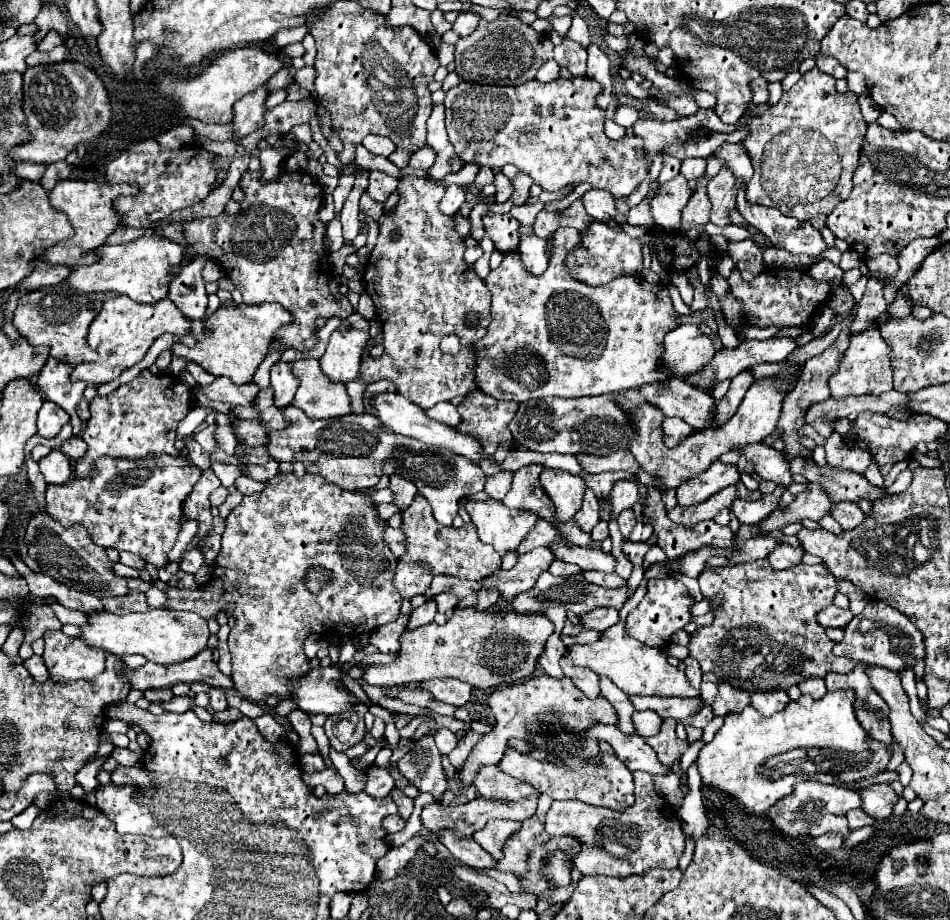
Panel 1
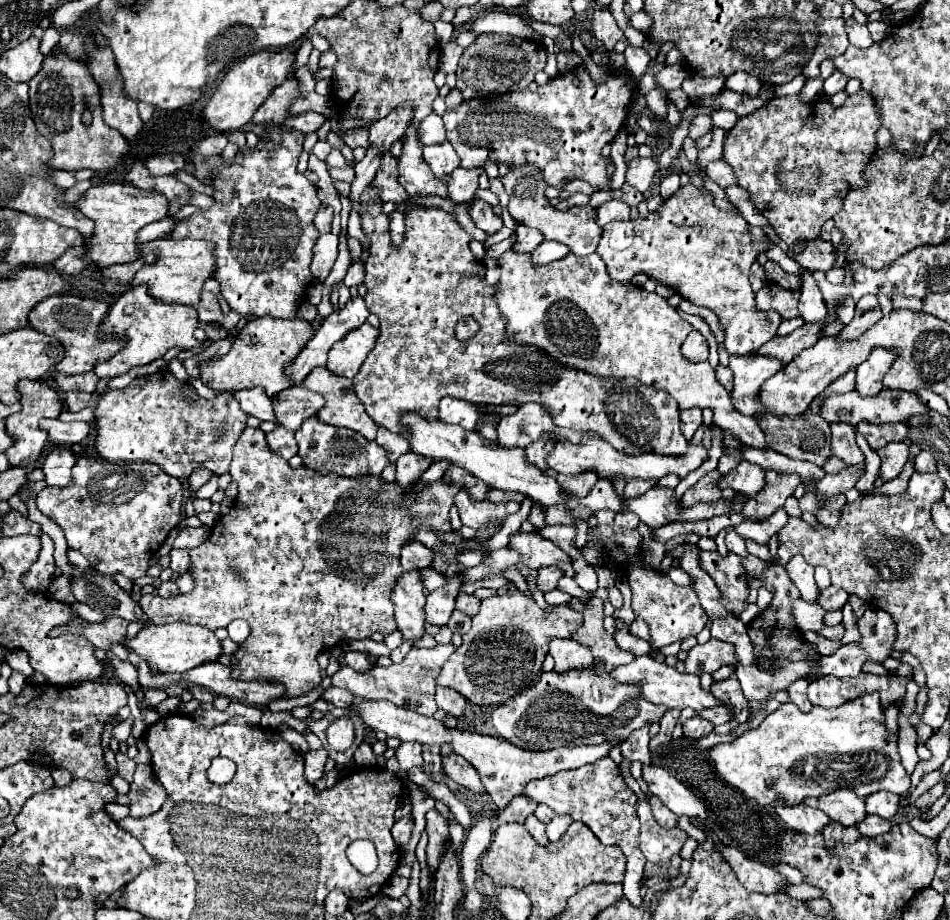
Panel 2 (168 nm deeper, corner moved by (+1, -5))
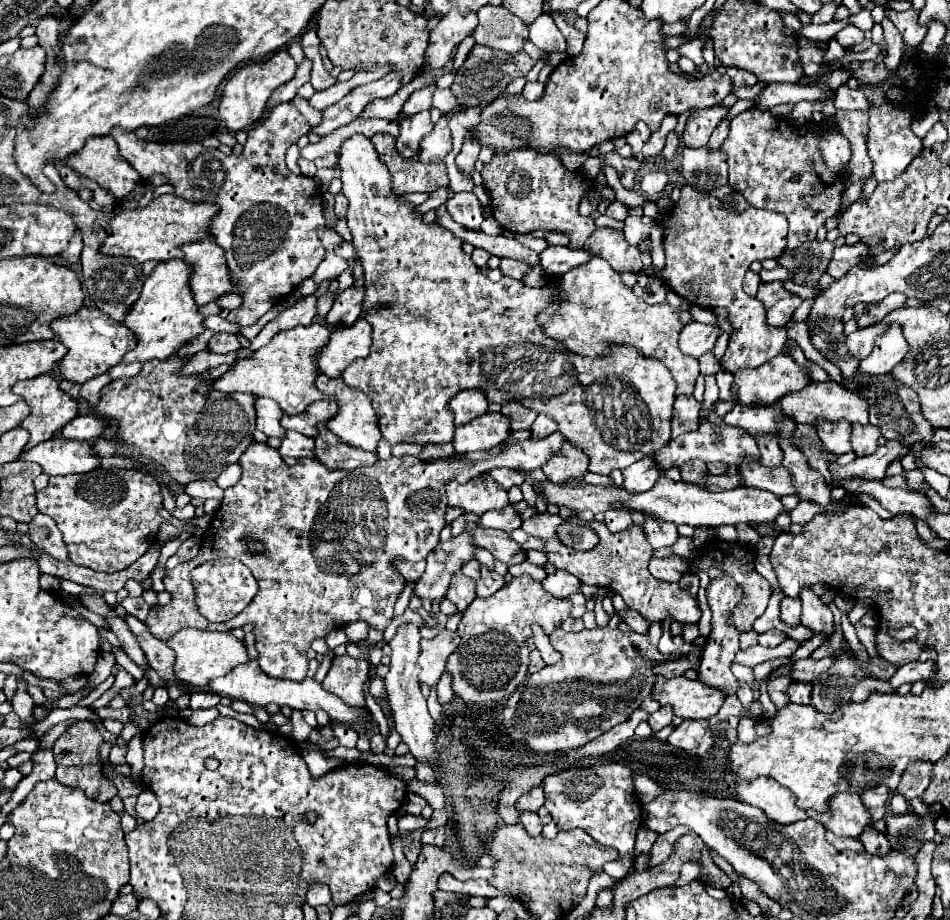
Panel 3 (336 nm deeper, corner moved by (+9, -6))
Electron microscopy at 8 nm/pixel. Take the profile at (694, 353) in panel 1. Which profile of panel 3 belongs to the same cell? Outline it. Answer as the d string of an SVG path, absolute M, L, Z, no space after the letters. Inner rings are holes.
M688 322L680 334L680 350L692 358L700 358L714 348L722 330L712 324Z

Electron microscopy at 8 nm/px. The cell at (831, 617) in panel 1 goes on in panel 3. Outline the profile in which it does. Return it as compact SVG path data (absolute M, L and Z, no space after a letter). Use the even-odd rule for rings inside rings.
M784 596L782 602L780 602L780 608L782 608L782 622L786 622L788 626L798 626L800 624L800 612L802 612L800 598Z

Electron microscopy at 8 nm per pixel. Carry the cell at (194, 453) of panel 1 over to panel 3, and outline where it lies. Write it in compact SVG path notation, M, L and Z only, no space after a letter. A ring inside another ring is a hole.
M196 480L196 482L186 486L186 494L196 498L196 500L206 500L206 498L222 500L224 490L214 480Z

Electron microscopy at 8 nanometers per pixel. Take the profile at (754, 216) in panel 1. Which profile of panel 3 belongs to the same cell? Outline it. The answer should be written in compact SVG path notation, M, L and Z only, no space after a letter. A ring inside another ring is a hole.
M862 242L854 244L854 246L840 246L834 250L834 258L828 266L828 274L832 278L840 278L850 268L864 266L864 260L868 260L868 258L872 258L872 254L868 252L868 246Z

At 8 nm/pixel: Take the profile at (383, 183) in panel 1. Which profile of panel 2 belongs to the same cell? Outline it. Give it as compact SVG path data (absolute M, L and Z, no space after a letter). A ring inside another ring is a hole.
M388 151L384 153L382 165L370 183L372 189L378 189L380 201L392 201L392 203L404 203L408 193L398 183L398 159L392 157Z

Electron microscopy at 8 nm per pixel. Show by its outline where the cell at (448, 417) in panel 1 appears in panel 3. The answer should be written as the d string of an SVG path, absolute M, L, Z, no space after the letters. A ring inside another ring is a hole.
M480 388L464 390L450 400L450 408L454 412L454 424L460 426L460 424L468 424L476 416L482 416L484 412L488 412L488 400L486 400L484 392L480 392Z

